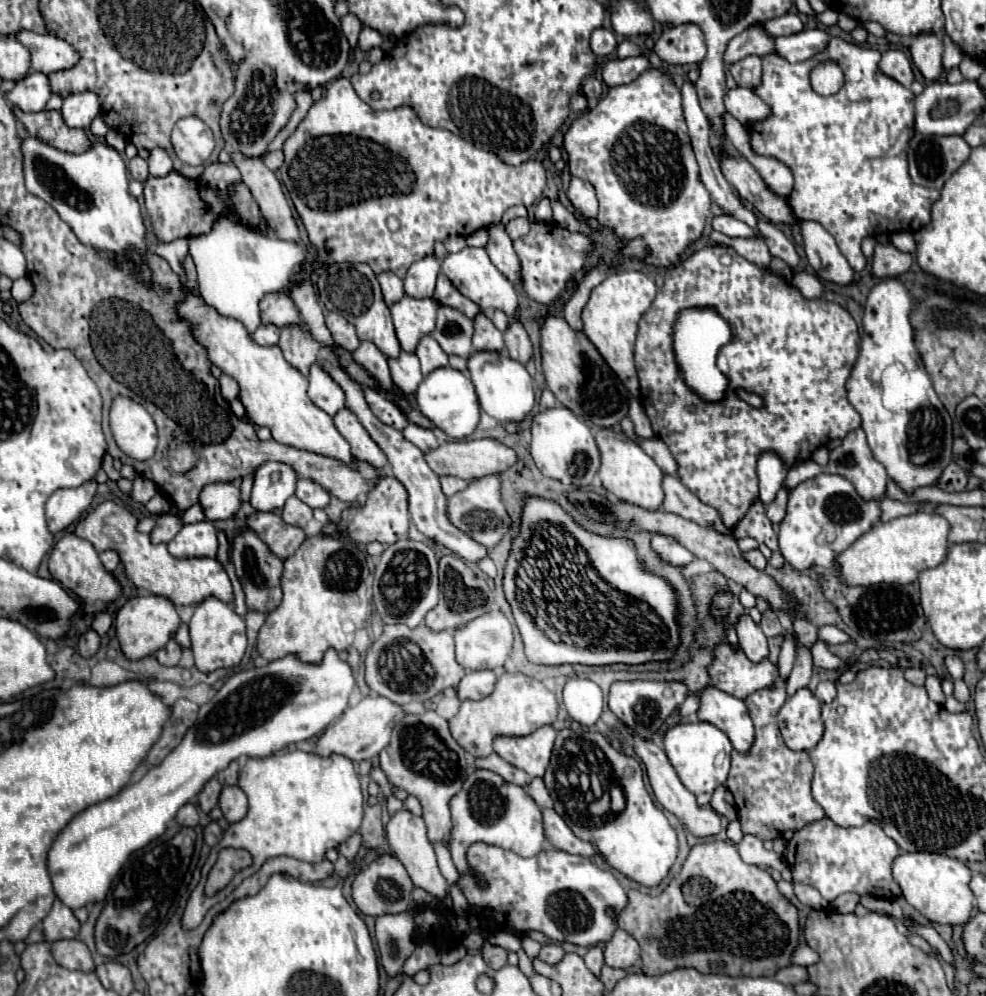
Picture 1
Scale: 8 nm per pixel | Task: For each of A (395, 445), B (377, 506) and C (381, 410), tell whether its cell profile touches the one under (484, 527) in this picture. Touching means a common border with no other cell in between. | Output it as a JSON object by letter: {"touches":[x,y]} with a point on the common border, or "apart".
{"A":{"touches":[460,529]},"B":"apart","C":"apart"}

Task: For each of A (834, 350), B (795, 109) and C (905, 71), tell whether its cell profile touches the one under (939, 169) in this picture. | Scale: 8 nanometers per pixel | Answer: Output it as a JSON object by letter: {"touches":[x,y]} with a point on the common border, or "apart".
{"A":"apart","B":{"touches":[908,168]},"C":"apart"}

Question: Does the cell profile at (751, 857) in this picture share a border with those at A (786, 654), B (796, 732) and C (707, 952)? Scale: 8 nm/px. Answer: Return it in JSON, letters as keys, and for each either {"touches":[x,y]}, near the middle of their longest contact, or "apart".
{"A":{"touches":[754,835]},"B":"apart","C":{"touches":[747,862]}}

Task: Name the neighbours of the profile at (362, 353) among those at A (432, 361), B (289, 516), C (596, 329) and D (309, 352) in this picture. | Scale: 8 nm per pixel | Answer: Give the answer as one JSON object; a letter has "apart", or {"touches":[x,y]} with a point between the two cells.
{"A":"apart","B":"apart","C":"apart","D":"apart"}

